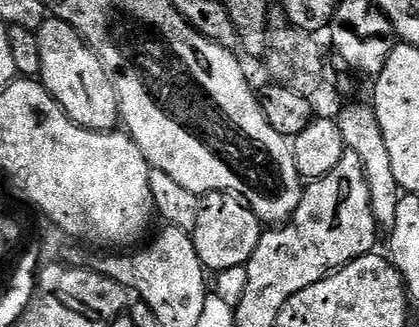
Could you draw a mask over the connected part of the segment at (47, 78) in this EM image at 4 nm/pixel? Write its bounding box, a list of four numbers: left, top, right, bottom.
[36,17,120,131]

